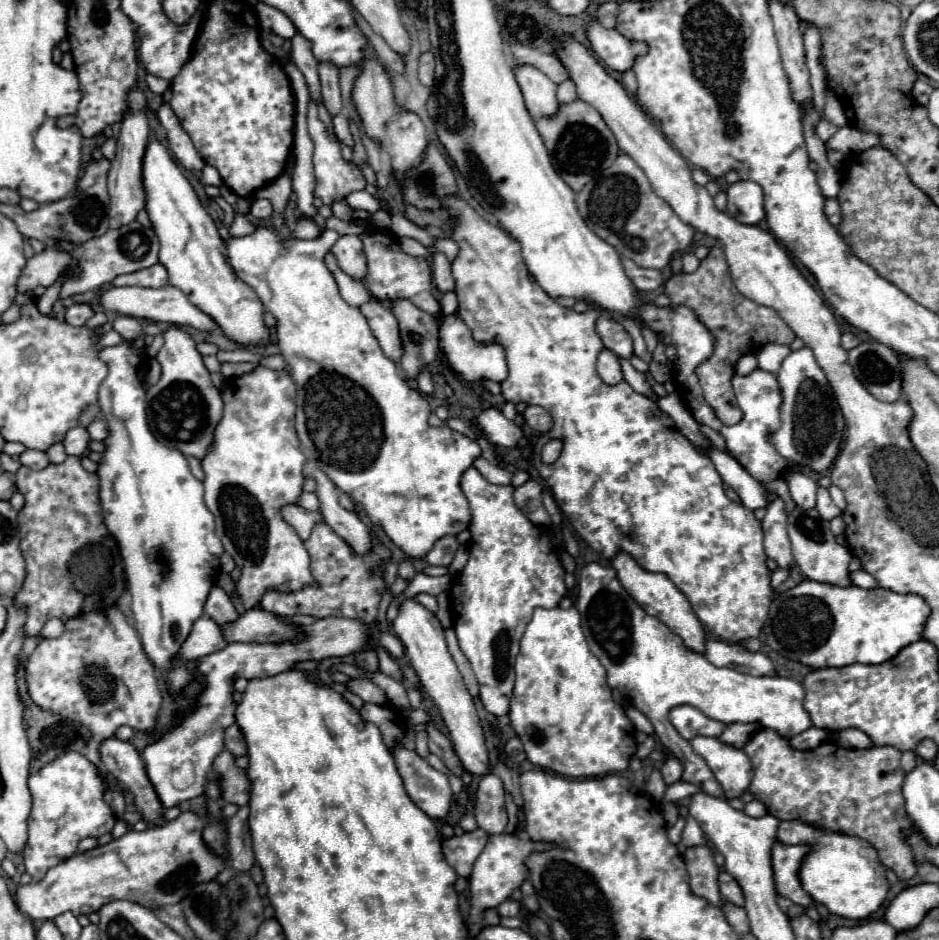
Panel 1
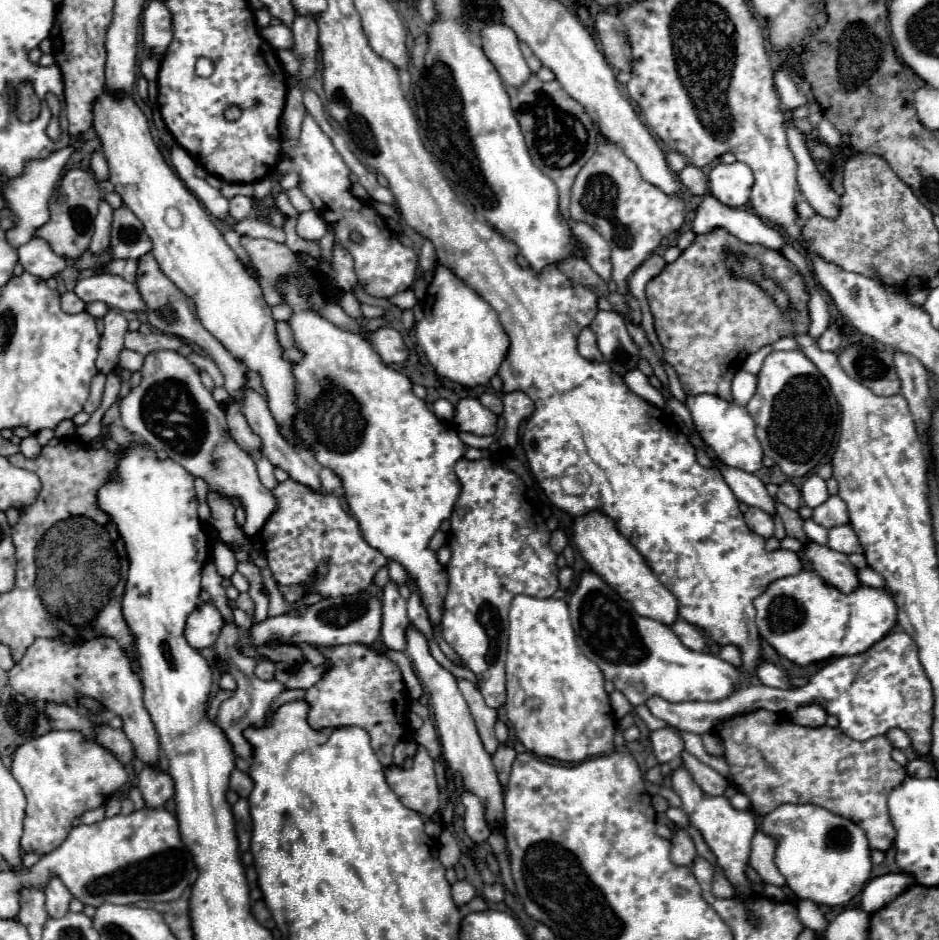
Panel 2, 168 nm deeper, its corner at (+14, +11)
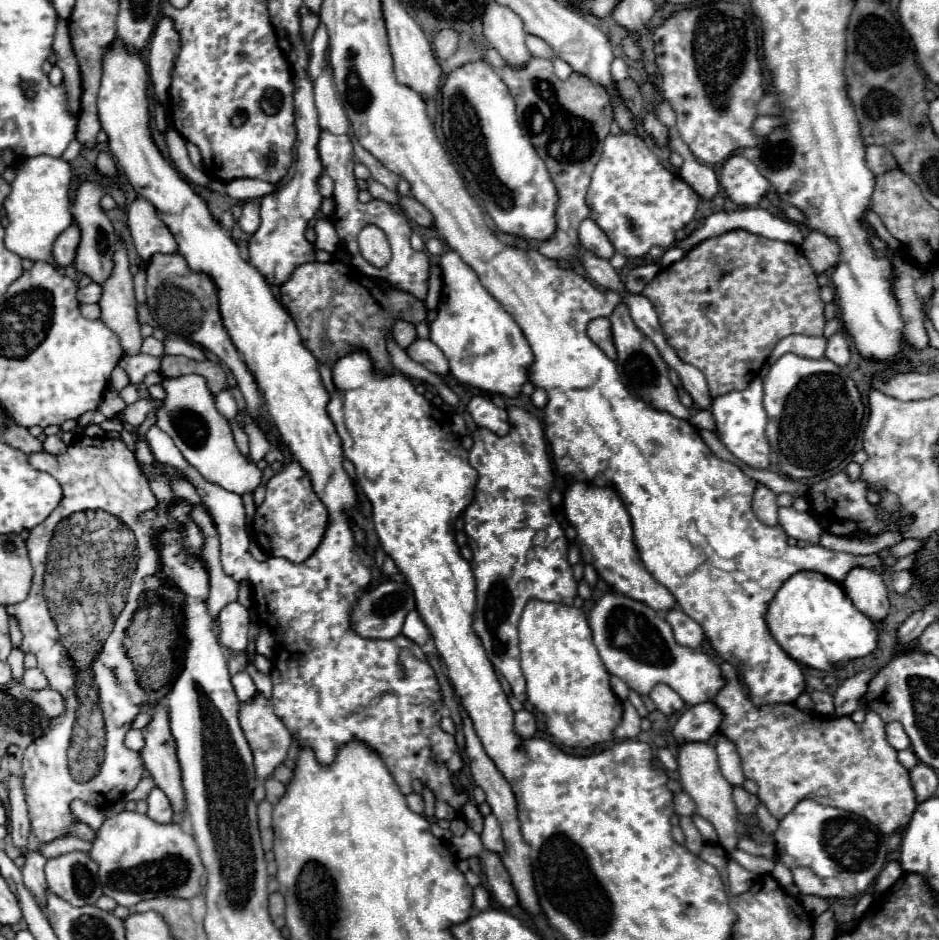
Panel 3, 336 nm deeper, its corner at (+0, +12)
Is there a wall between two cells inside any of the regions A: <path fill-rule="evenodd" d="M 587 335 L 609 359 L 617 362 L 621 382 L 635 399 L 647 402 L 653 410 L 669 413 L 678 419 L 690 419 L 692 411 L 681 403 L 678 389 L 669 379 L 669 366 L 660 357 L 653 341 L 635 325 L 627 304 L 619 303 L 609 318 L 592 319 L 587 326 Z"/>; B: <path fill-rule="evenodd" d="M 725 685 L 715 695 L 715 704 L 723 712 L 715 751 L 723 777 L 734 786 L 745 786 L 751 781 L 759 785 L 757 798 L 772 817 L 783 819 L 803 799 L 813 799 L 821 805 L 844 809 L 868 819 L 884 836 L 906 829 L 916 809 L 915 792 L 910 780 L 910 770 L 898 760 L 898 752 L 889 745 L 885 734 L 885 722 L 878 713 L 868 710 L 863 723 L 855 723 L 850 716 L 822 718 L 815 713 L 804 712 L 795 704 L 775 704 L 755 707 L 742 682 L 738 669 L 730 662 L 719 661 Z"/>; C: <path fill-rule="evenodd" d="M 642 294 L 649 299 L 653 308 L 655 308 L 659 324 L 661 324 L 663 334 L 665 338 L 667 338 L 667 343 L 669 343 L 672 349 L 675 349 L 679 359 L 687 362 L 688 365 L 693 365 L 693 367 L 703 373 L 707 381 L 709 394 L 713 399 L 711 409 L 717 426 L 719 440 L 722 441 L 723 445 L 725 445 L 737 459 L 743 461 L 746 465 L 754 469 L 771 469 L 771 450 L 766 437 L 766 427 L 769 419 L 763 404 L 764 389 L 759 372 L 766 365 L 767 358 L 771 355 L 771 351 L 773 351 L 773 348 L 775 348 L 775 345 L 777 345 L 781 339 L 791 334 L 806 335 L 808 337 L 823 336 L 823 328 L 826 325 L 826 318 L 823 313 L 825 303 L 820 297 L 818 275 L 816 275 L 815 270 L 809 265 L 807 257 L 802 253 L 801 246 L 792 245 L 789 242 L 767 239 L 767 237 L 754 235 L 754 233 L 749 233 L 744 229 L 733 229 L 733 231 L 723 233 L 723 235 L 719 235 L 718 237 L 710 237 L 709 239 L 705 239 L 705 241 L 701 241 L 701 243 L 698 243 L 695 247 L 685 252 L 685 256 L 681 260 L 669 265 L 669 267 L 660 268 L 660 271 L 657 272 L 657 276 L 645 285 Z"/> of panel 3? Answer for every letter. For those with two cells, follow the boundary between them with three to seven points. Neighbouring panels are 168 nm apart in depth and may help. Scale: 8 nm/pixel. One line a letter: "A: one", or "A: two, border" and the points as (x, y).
A: two, border (607, 318), (610, 320), (611, 335), (617, 353), (616, 360)
B: two, border (718, 734), (726, 736), (734, 745), (740, 759), (742, 775), (748, 781)
C: two, border (758, 376), (744, 388), (731, 390), (713, 399)

